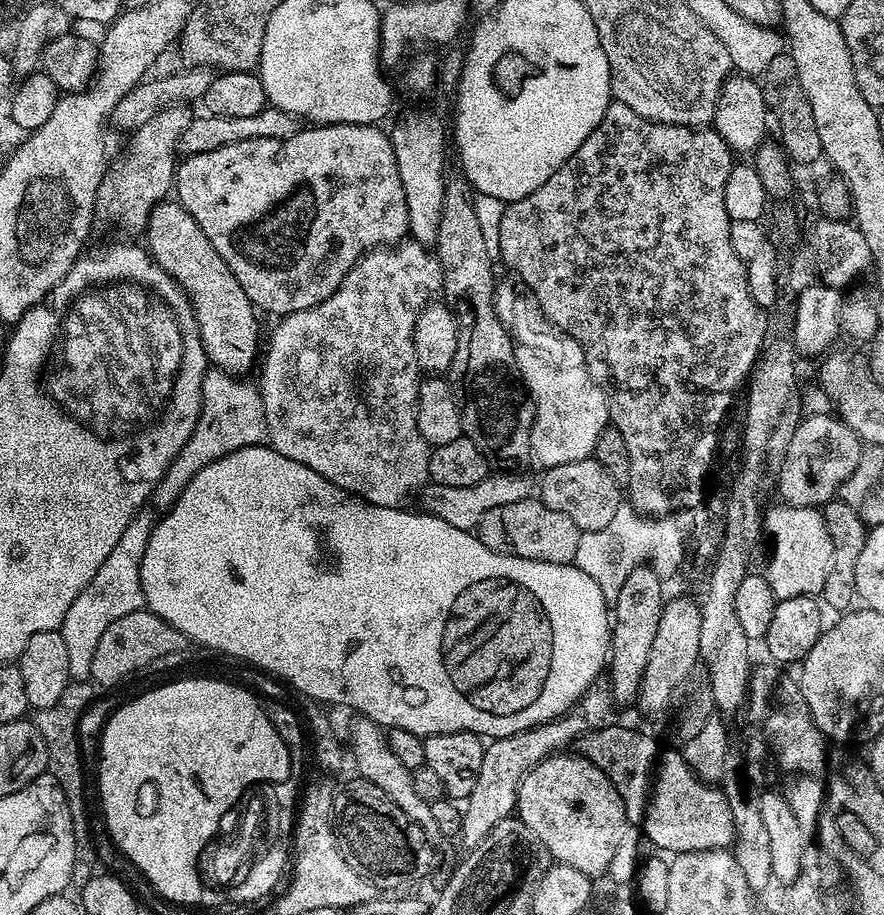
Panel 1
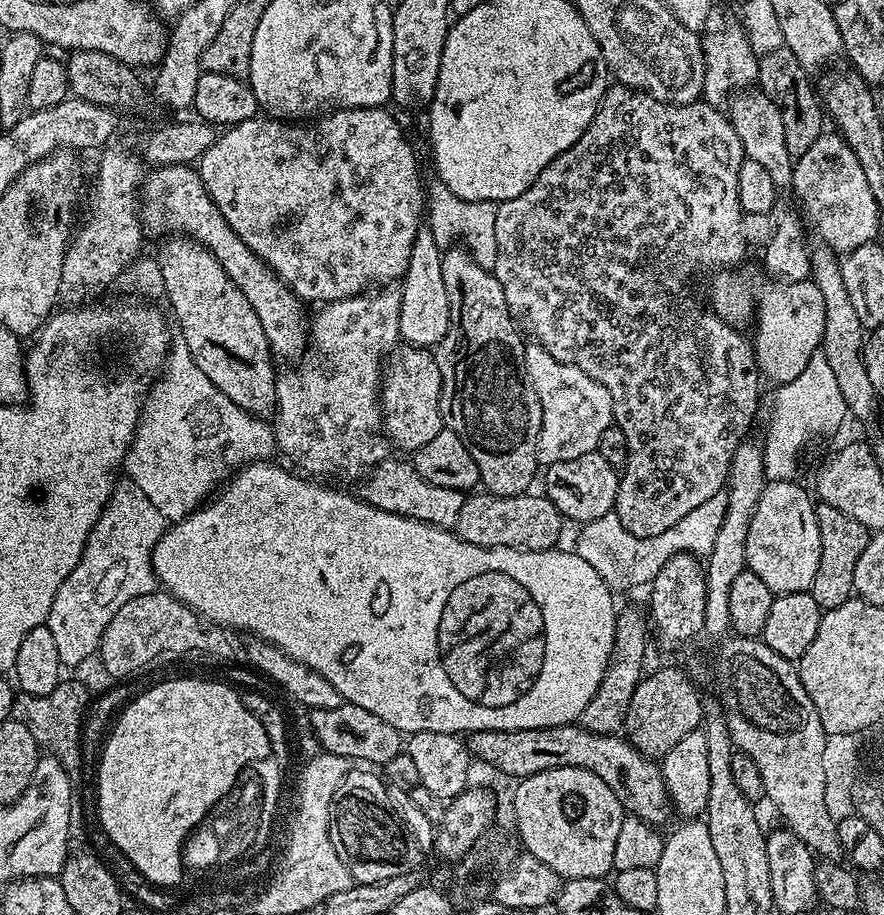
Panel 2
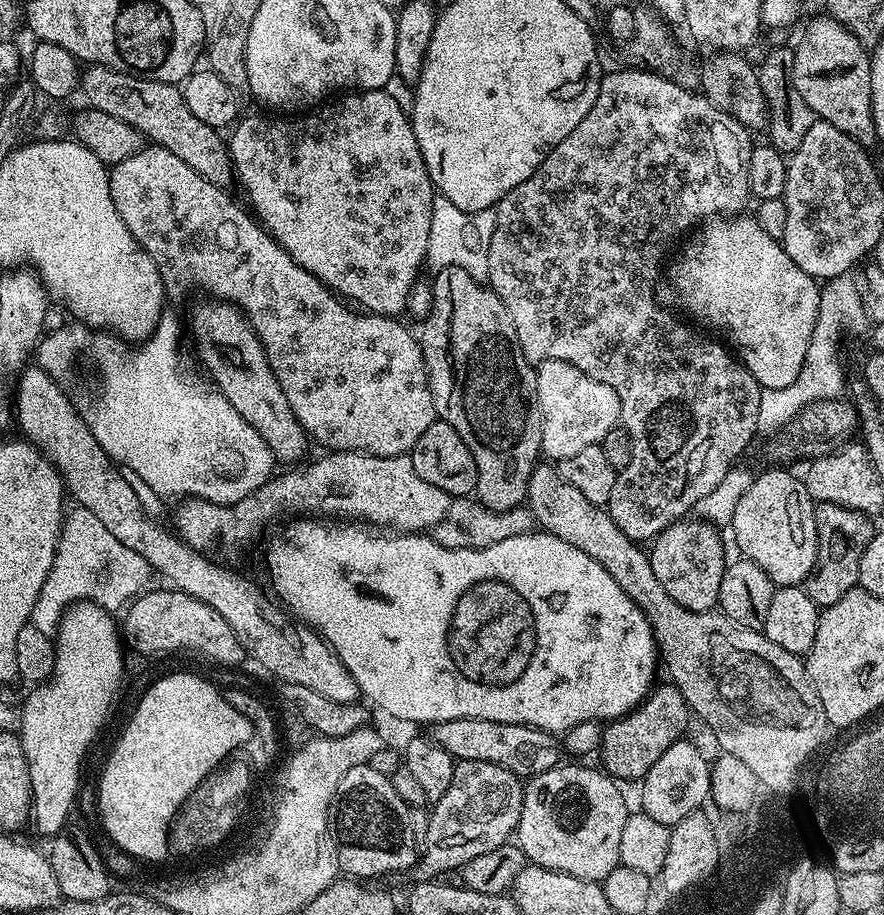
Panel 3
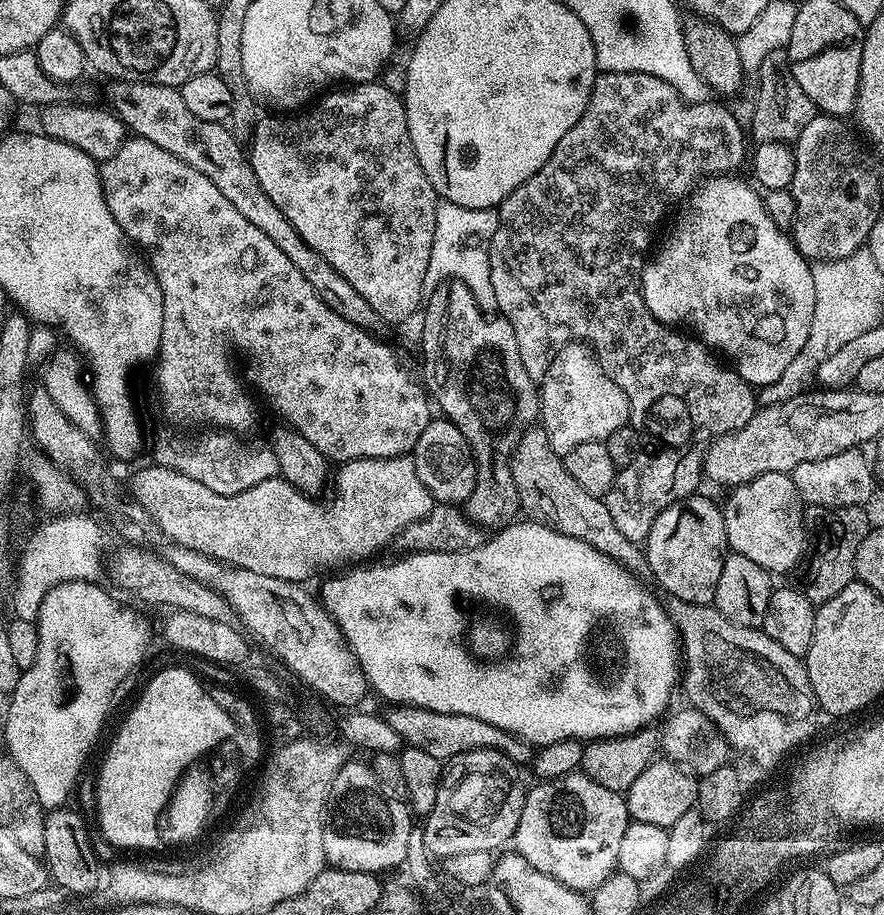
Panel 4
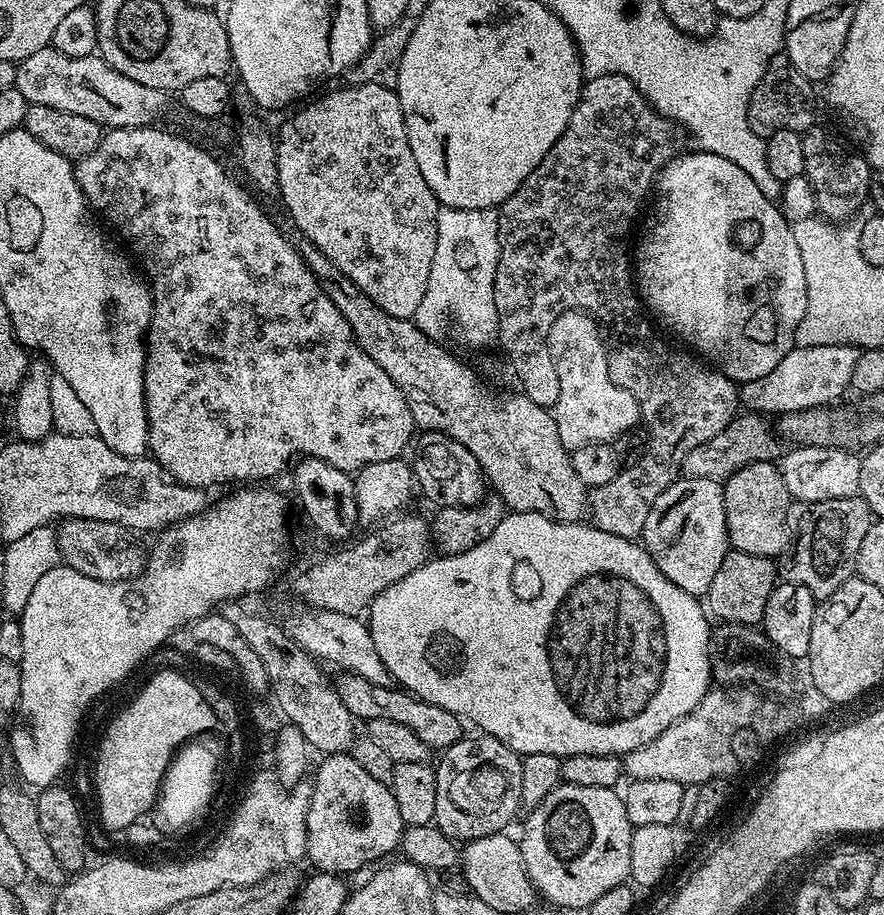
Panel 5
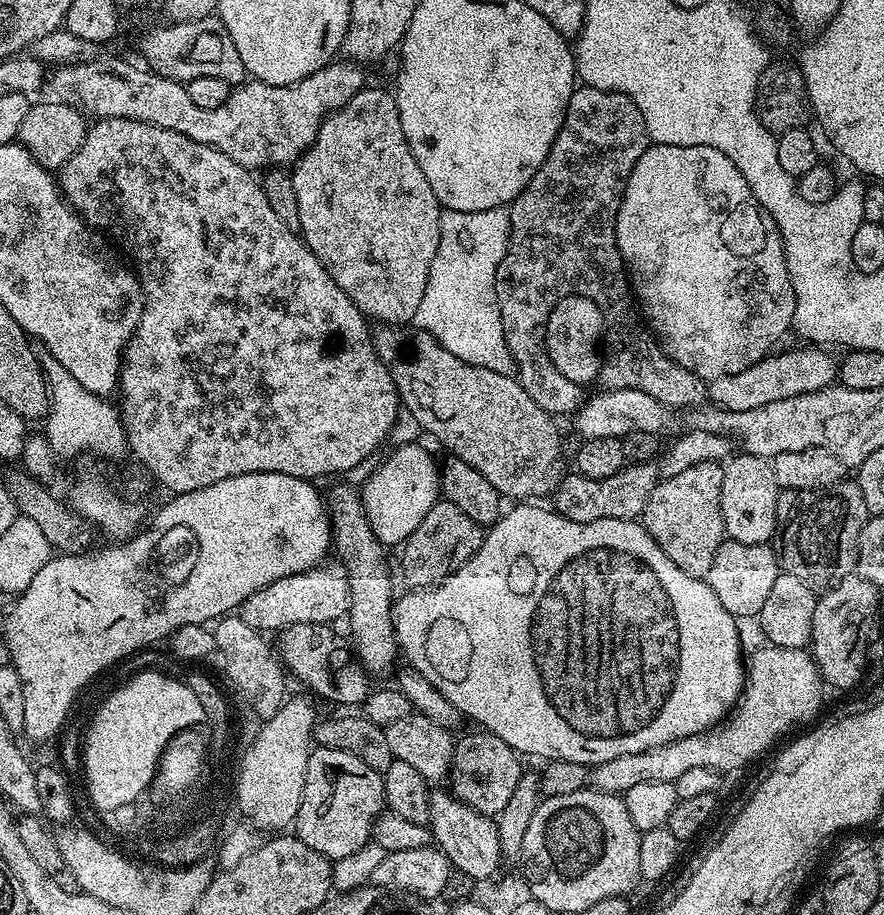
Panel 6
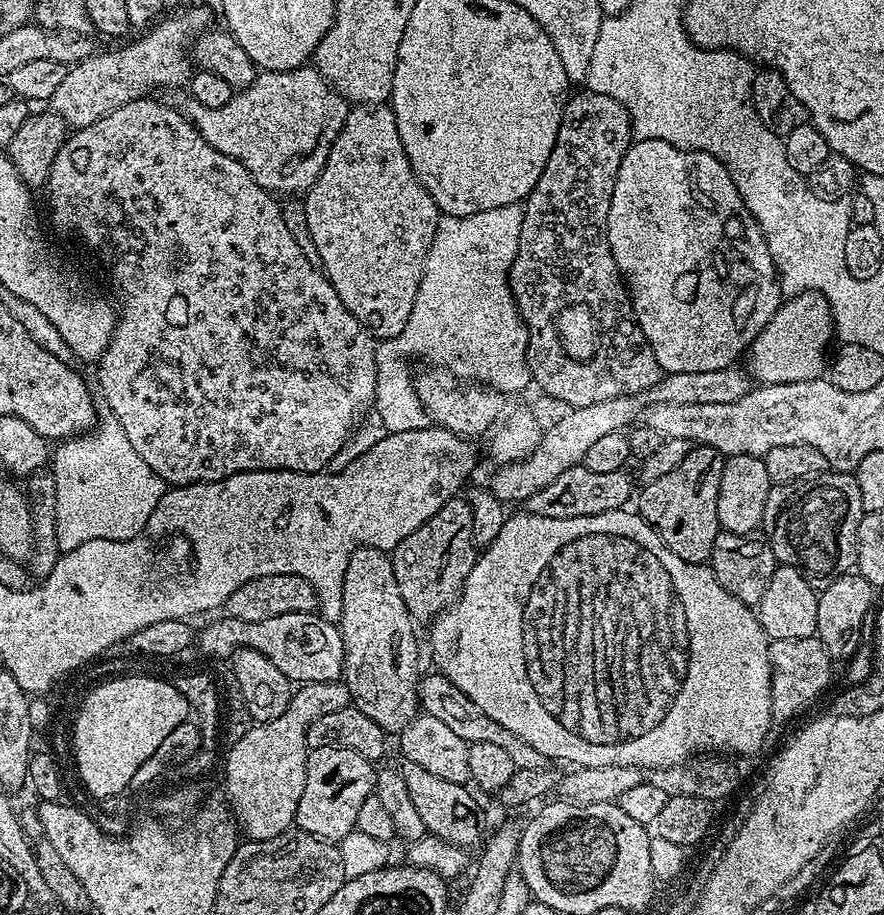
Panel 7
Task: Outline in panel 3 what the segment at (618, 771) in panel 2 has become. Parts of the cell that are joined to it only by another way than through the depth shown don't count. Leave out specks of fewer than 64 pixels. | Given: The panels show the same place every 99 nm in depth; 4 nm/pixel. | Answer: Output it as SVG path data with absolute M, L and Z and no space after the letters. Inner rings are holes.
M450 718L450 722L431 725L430 738L457 762L494 762L494 766L502 766L521 778L542 774L557 767L562 760L562 744L553 733L525 724L486 722L486 718Z

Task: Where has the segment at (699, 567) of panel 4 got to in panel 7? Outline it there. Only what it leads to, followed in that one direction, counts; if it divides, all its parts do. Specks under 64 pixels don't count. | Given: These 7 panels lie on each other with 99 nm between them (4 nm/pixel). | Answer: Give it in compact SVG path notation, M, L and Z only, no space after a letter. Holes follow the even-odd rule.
M705 444L689 447L686 458L658 482L643 485L638 492L638 514L662 538L678 558L691 564L707 565L712 558L714 538L722 530L718 522L718 486L726 457Z

